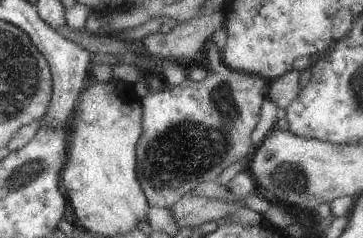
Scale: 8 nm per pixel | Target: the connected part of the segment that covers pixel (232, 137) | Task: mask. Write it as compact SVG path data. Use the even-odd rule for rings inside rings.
M206 39L204 44L209 60L205 79L193 82L186 78L175 87L150 90L140 100L141 133L135 145L135 174L149 206L171 207L179 197L190 193L199 183L213 181L231 163L247 155L251 157L254 152L250 135L259 121L259 111L266 98L269 81L259 75L228 69L222 64L221 51L215 47L212 39Z

